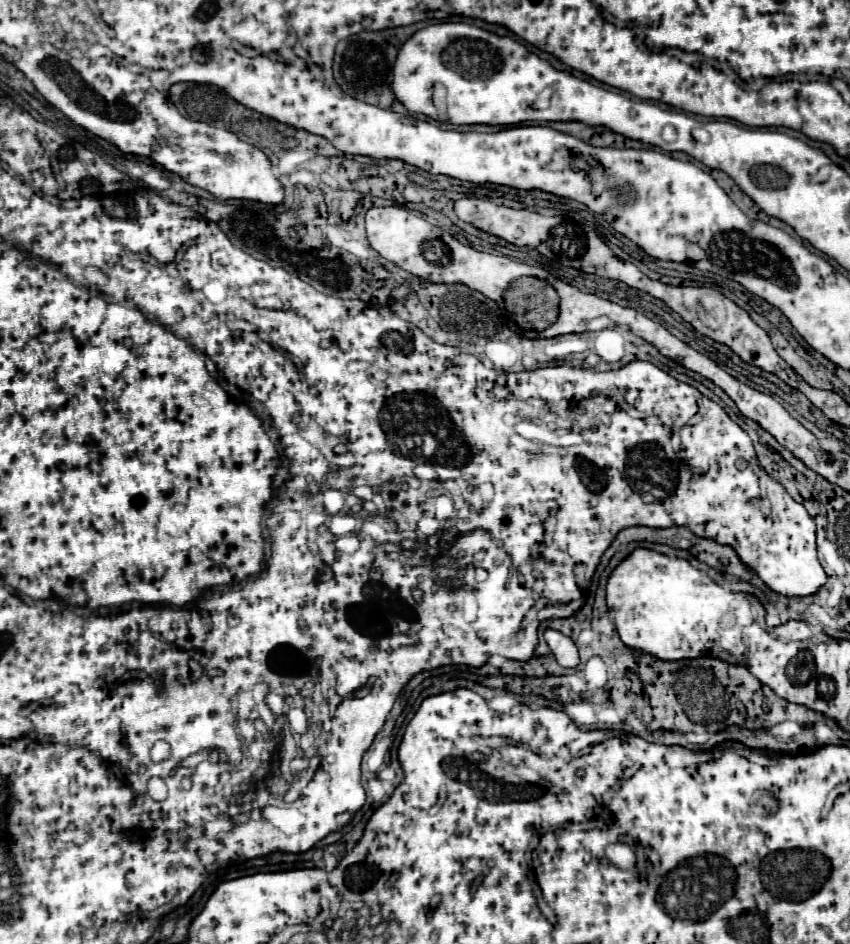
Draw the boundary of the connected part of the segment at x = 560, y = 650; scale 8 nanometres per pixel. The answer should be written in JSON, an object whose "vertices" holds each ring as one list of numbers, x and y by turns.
{"vertices":[[546,629,544,631,544,639,550,645,556,661,562,667,576,667,578,665,578,649,574,645,574,641,570,637,566,637,564,633,556,631,556,629]]}

